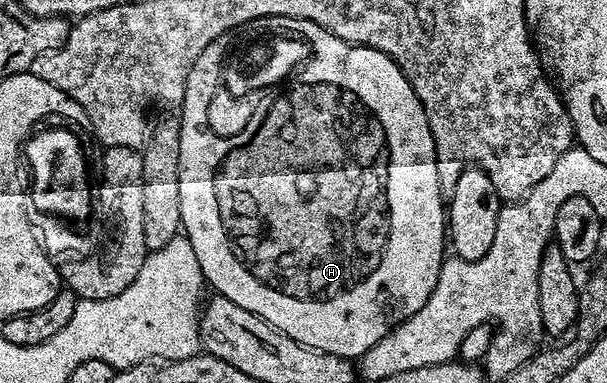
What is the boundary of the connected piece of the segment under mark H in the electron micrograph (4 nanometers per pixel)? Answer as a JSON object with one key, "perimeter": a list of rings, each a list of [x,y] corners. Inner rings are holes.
{"perimeter":[[[272,16],[271,18],[259,18],[252,20],[250,24],[244,24],[238,28],[232,28],[227,34],[219,34],[203,54],[195,62],[191,74],[185,83],[185,99],[179,105],[181,117],[181,141],[179,142],[179,202],[181,203],[181,215],[193,221],[186,223],[183,228],[187,237],[187,244],[192,248],[195,258],[201,267],[204,279],[208,287],[214,293],[225,296],[231,302],[243,306],[243,310],[251,310],[259,319],[265,320],[272,328],[280,330],[284,336],[289,336],[295,342],[305,345],[306,348],[315,348],[318,352],[335,354],[342,358],[360,358],[364,356],[371,346],[375,346],[391,329],[396,328],[401,321],[411,318],[431,298],[431,290],[435,290],[435,282],[439,278],[441,261],[447,256],[447,208],[443,203],[443,193],[439,174],[437,173],[437,155],[435,154],[435,142],[427,122],[425,108],[419,102],[415,90],[407,82],[403,70],[387,54],[383,54],[374,48],[364,48],[361,44],[348,44],[343,38],[331,34],[327,29],[319,27],[310,20],[296,20],[286,16]]]}

